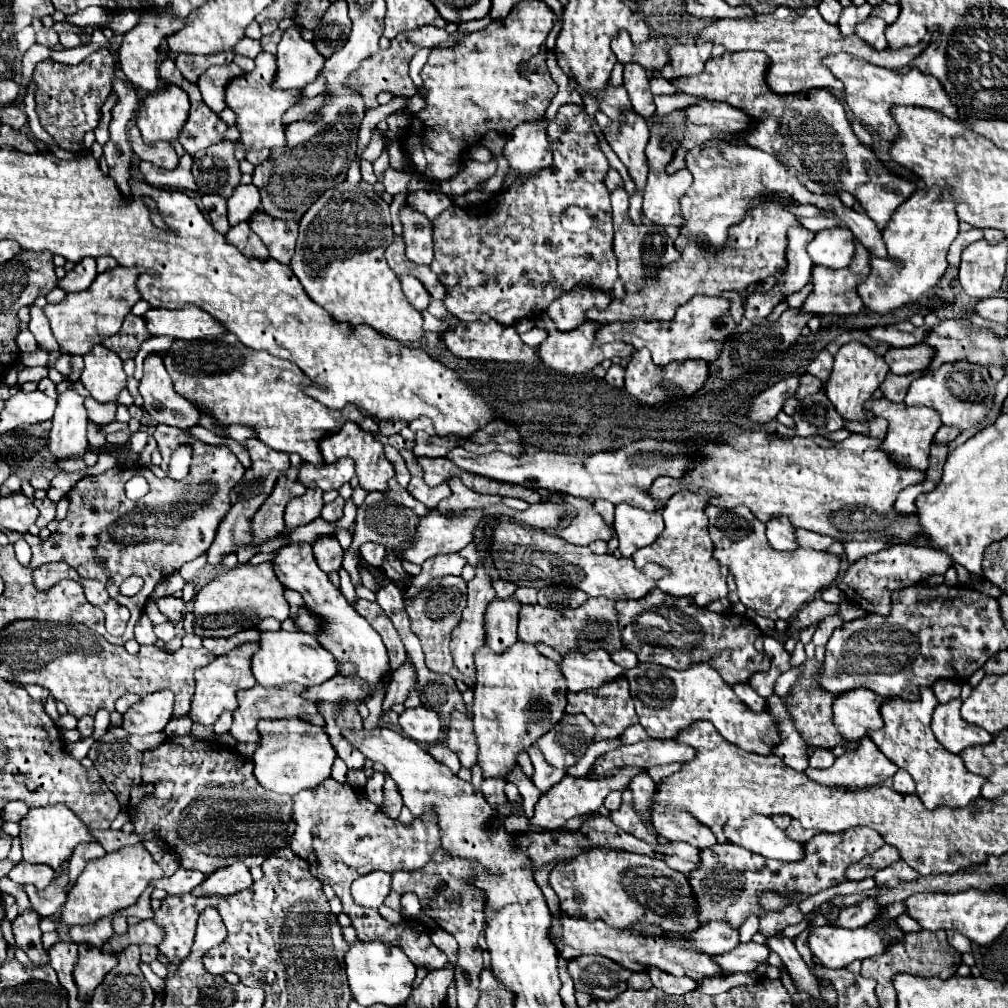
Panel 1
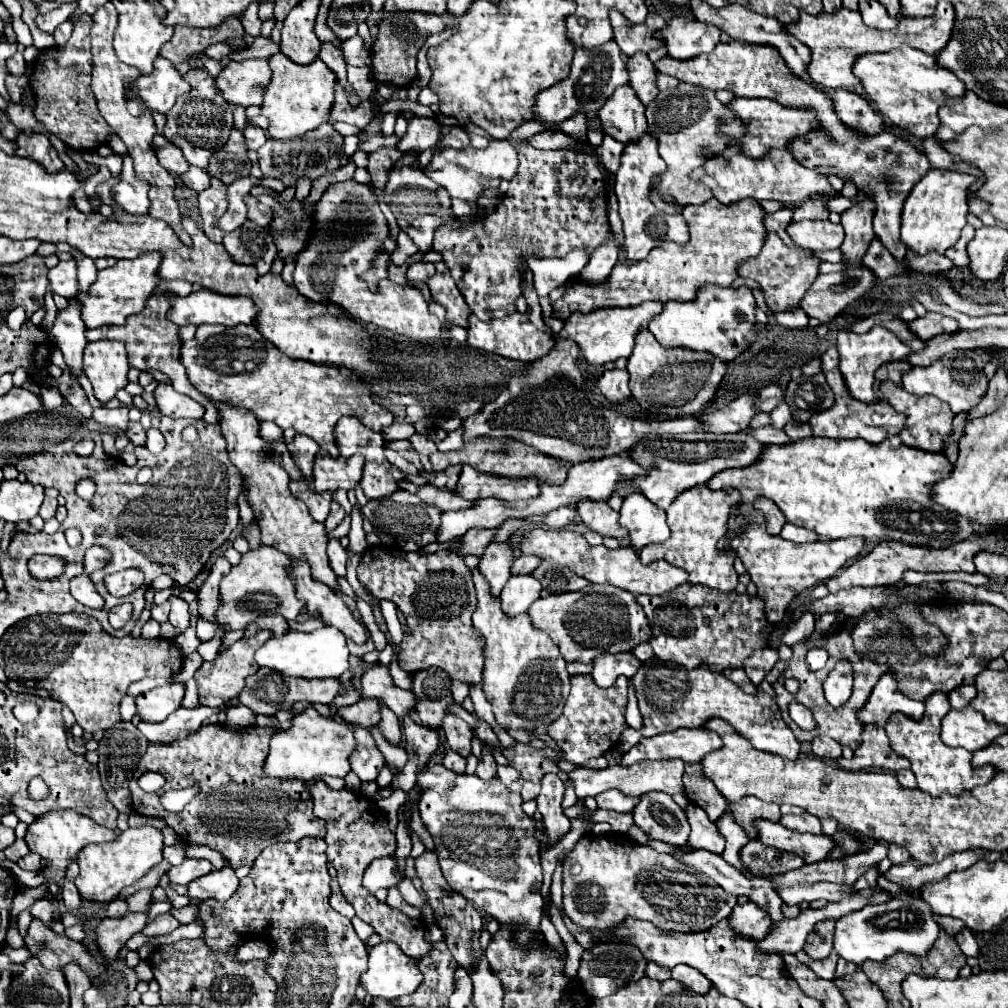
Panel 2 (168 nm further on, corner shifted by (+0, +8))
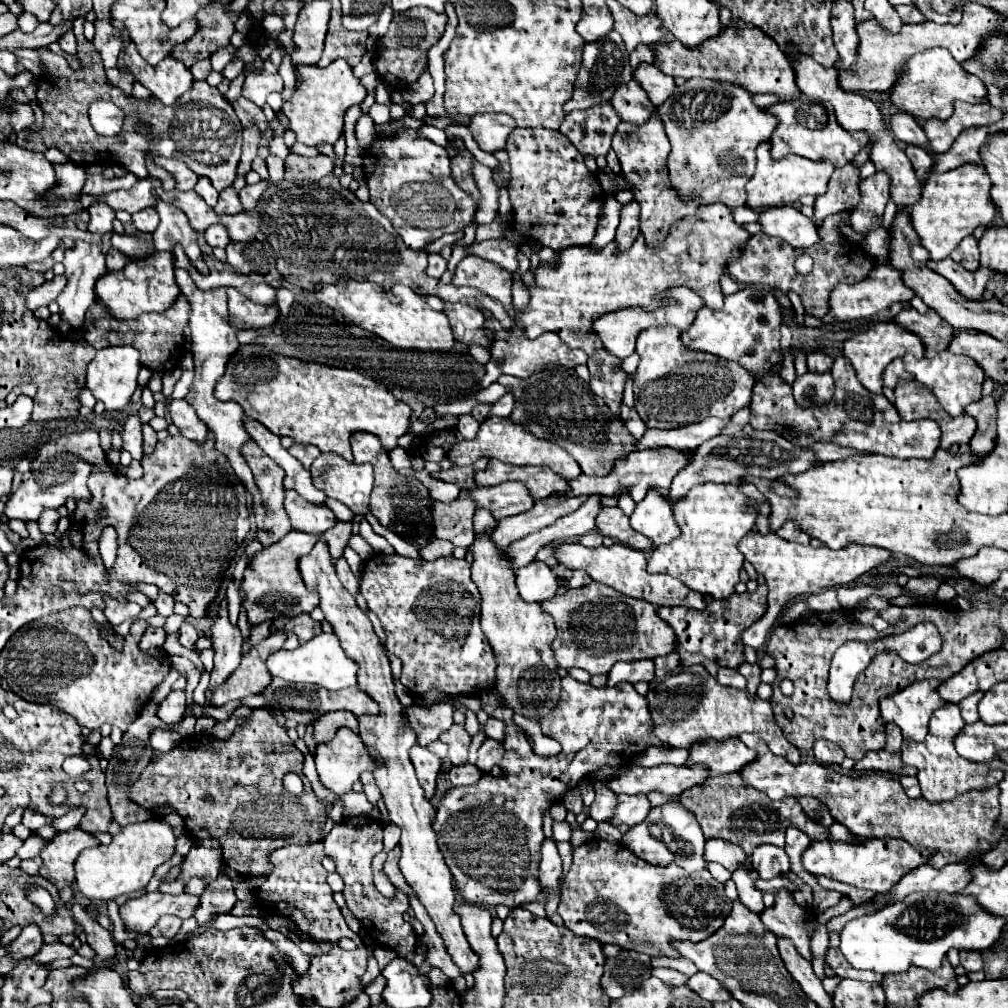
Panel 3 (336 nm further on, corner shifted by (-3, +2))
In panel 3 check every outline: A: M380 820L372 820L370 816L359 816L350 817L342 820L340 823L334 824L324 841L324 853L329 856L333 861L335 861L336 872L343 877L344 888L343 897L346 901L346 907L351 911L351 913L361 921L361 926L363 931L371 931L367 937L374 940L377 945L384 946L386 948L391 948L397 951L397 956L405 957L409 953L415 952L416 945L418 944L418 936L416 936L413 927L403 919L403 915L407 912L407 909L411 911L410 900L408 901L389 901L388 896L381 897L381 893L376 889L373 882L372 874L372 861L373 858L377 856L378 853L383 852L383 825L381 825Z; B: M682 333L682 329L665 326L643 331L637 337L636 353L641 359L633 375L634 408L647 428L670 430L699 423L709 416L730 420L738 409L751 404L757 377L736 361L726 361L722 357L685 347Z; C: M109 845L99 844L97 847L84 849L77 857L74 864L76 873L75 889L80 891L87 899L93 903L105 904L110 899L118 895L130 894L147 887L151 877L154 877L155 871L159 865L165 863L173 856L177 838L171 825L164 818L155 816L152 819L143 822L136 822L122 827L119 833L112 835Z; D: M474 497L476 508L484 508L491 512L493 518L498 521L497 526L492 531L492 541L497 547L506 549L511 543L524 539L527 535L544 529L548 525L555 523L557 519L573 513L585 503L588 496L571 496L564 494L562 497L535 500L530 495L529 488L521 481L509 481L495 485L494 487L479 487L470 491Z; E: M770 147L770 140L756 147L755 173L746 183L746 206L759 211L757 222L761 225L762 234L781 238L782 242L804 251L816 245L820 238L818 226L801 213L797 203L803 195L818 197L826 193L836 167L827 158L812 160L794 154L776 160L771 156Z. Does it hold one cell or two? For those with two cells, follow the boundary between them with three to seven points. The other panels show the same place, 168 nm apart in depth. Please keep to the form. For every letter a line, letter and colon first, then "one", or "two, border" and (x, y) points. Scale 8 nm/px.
A: one
B: one
C: one
D: two, border (535, 500), (530, 509), (514, 515), (504, 516), (498, 521)
E: two, border (796, 205), (770, 206), (759, 211)

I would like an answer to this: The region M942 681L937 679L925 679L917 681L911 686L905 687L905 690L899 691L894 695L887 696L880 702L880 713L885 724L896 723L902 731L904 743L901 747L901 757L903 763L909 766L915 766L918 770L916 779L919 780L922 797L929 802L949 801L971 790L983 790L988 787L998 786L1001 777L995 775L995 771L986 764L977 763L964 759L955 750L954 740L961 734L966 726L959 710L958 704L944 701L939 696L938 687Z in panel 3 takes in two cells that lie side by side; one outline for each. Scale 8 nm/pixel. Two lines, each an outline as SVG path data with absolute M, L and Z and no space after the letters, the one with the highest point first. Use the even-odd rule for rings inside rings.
M937 679L917 681L905 687L905 690L883 699L880 713L885 724L896 723L904 740L925 740L931 716L948 702L939 696L941 682Z
M947 702L943 708L937 709L931 716L929 730L925 740L920 742L904 740L901 747L903 763L915 766L918 770L916 779L919 780L922 797L929 802L949 801L971 790L983 790L998 786L1001 777L986 764L964 759L955 750L954 740L966 726L958 704Z

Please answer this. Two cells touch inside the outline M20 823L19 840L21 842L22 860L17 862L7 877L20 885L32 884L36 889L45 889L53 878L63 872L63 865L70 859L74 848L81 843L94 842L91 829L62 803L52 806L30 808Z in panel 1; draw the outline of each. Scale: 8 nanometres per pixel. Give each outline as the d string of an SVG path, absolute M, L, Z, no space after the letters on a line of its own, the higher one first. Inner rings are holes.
M62 803L29 810L19 823L22 860L31 864L47 865L53 870L53 878L58 878L63 872L63 865L74 852L74 848L81 843L94 842L96 839L86 823Z
M20 860L12 868L8 876L14 883L20 885L32 884L36 889L45 889L53 881L53 870L44 864L31 864Z

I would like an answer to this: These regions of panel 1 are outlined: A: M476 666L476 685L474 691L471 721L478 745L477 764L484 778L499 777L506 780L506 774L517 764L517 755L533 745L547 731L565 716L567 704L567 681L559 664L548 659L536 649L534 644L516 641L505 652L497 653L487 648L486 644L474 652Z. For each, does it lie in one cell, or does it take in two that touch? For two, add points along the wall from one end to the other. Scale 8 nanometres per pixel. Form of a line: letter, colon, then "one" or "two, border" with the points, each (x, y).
A: one

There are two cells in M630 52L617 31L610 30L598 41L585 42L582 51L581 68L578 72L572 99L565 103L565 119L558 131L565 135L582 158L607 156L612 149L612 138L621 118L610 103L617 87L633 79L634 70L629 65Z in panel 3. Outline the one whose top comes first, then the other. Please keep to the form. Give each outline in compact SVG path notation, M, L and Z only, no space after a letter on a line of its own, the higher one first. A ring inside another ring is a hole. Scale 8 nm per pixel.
M610 30L598 41L585 42L582 51L581 68L578 72L572 99L565 103L565 114L574 110L585 110L597 104L610 102L617 87L633 79L634 70L629 65L630 52L624 45L623 38L617 31Z
M610 102L585 110L574 110L565 115L558 131L565 135L582 158L607 156L612 149L612 138L621 118Z

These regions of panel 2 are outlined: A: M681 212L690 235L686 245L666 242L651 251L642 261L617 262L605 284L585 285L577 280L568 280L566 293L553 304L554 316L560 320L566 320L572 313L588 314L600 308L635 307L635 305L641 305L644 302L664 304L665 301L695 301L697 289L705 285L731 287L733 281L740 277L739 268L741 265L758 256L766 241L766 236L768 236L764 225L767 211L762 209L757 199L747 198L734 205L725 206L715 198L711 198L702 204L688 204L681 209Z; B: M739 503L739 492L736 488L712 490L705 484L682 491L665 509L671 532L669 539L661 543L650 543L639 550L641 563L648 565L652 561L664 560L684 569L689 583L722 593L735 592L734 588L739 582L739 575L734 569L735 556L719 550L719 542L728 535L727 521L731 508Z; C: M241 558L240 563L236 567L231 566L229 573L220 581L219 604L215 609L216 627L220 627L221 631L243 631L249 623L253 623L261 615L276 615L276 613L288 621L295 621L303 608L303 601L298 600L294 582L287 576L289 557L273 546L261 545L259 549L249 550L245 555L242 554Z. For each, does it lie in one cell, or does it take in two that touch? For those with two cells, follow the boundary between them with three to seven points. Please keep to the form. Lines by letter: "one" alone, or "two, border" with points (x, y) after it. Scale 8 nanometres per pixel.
A: one
B: one
C: one

